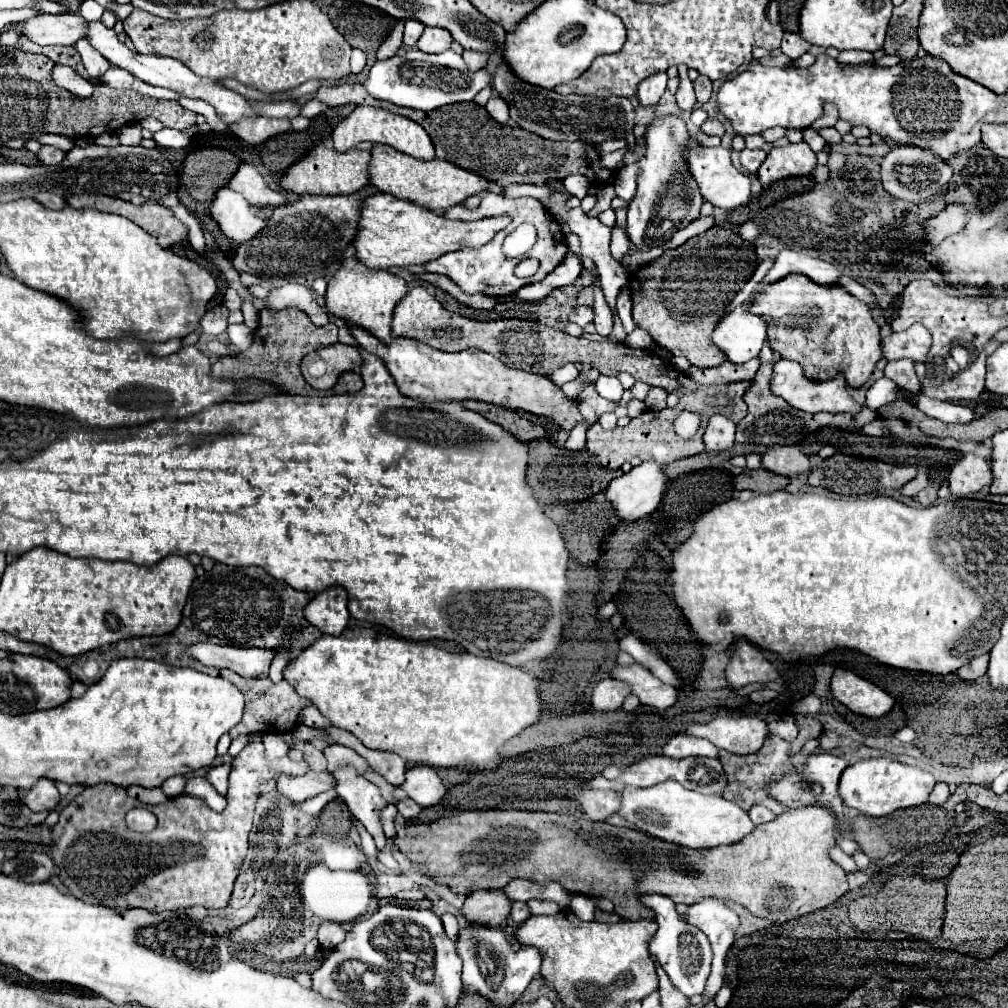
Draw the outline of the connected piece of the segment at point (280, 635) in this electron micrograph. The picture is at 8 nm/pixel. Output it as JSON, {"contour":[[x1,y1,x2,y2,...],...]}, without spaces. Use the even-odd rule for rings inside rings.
{"contour":[[216,564,210,572,206,572,204,576,196,578,192,588,190,588,190,594,188,594,188,602,184,606,184,614,182,614,182,622,178,624,178,628,172,632,172,634,166,634,166,636,136,636,136,638,124,638,124,640,118,640,114,644,108,644,104,648,98,648,98,650,92,650,82,656,60,656,58,652,54,650,46,650,44,656,48,660,56,660,58,666,62,666,72,680,78,680,78,682,84,682,84,684,92,684,92,682,98,682,96,678,100,678,104,674,104,670,108,668,108,662,112,658,120,658,120,656,142,656,142,658,150,658,150,660,160,660,160,662,168,662,168,664,174,664,174,666,190,666,190,668,196,668,196,670,202,670,202,672,208,672,212,676,216,676,216,668,206,668,206,666,200,666,198,662,192,662,188,656,184,656,184,646,188,642,214,642,214,644,226,644,226,646,238,646,238,648,248,648,248,646,256,646,256,648,266,648,266,650,272,650,274,654,284,654,288,656,290,660,294,660,298,654,302,654,310,644,314,644,322,632,316,628,316,626,310,626,310,622,304,618,304,608,306,604,310,602,310,594,306,592,298,592,294,588,290,588,288,584,280,582,280,580,274,580,270,574,266,574,262,568,258,566,248,566,248,568,232,568,232,566,226,566,226,564],[86,662,94,662,98,666,98,672,96,672,96,678,86,678]]}

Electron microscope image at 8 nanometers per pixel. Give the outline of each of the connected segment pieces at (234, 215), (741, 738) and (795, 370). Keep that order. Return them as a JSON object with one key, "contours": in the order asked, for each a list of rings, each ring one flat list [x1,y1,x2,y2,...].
{"contours":[[[228,186,216,192,210,214,218,222,220,230,234,242,248,242,266,228,266,220,258,218,242,194]],[[716,716,712,722,686,726,684,734,706,738,714,746,728,750,732,754,750,754,760,750,766,738,766,722,752,716]],[[778,360,772,372,772,392,776,396,782,396,790,406,802,410,802,412,830,412,830,414,838,414,838,412,850,412,850,414,858,414,862,410,862,406,848,394,848,384,842,372,838,372,832,380,826,382,816,382,810,378,804,378,804,368,794,362,794,360]]]}

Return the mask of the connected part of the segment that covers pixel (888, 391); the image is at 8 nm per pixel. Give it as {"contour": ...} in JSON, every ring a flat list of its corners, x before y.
{"contour":[[880,378,868,388,866,406,872,410,878,410,880,406,892,402,892,398,896,398,896,396,898,396,898,386,888,378]]}

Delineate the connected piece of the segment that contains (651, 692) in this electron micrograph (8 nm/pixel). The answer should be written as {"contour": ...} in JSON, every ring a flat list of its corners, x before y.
{"contour":[[638,662,630,666,616,664,610,672,610,678,626,682,632,688,632,694,636,694,642,704,654,706,658,710,670,708,678,698,678,692,674,686,660,682,656,676,650,674,650,670,646,670]]}

